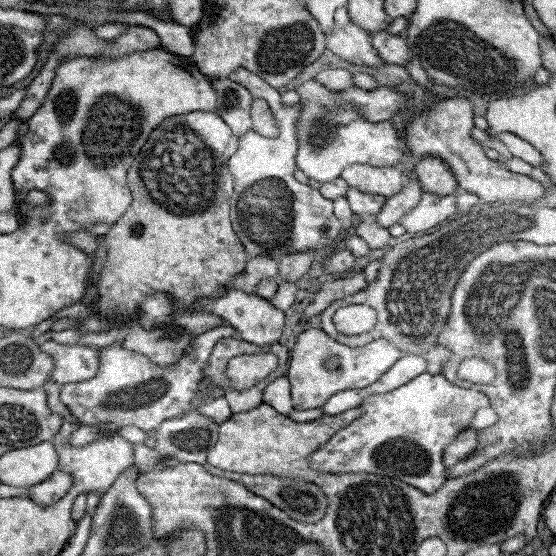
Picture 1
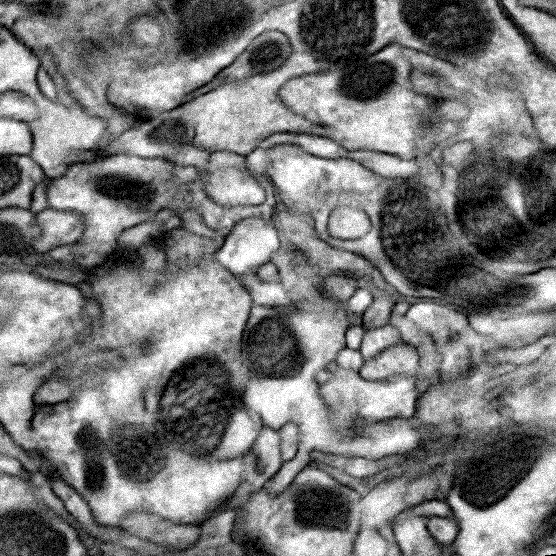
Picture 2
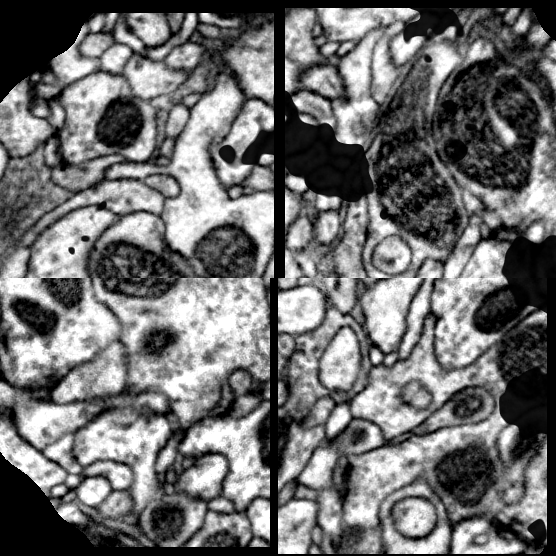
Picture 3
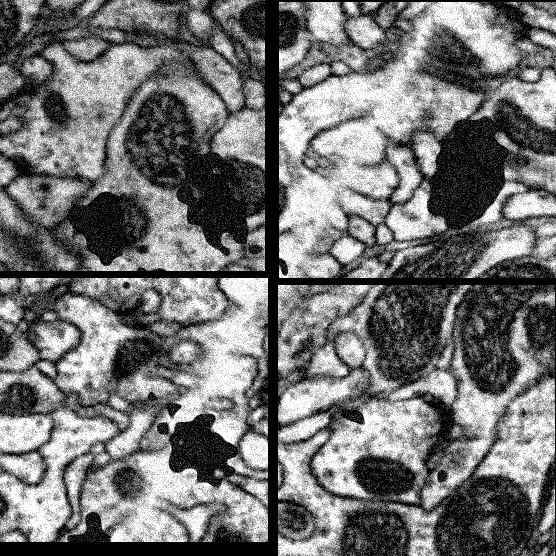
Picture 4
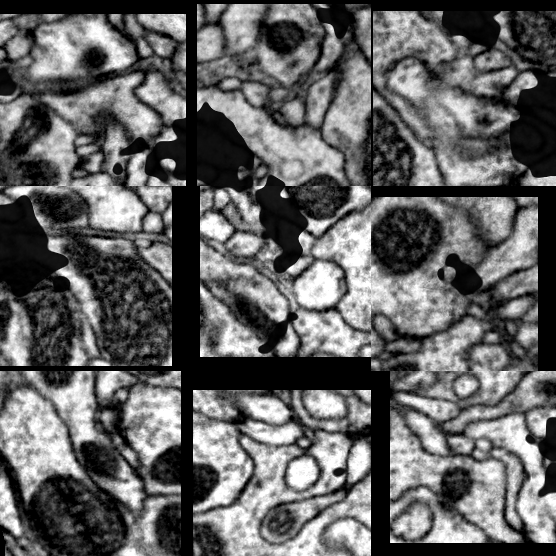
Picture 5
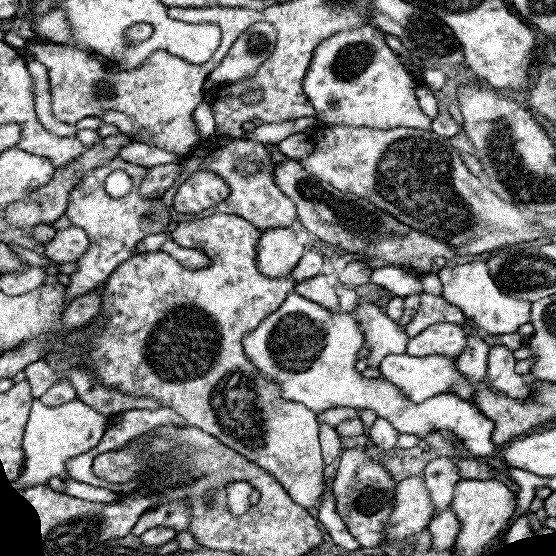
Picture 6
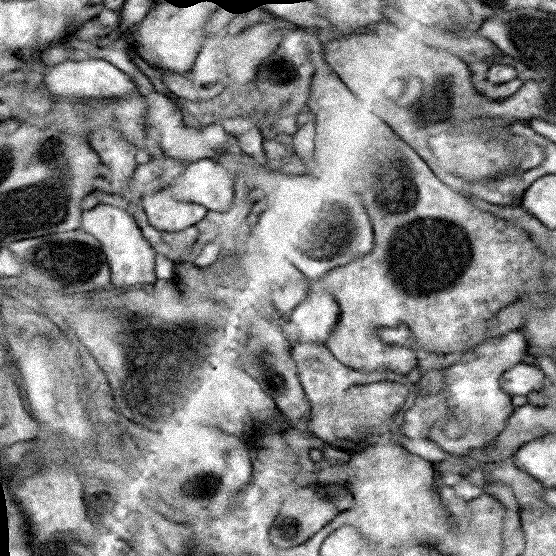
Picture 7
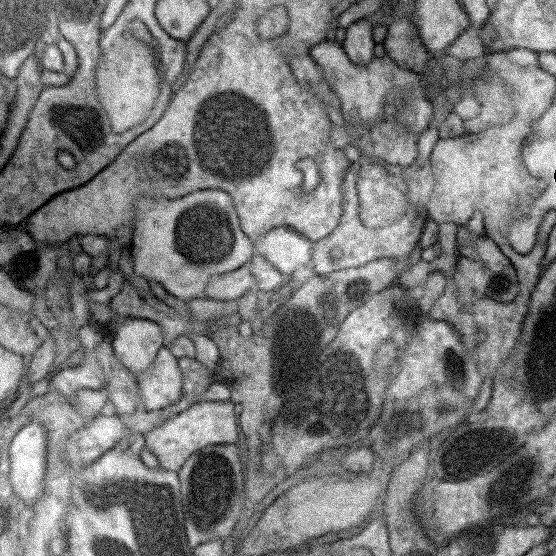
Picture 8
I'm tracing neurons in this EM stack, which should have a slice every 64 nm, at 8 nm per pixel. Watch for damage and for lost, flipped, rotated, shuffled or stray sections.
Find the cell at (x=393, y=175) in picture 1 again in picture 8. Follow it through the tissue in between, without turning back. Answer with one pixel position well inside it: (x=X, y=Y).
(x=160, y=387)

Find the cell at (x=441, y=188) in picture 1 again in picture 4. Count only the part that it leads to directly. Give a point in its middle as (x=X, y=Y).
(x=427, y=153)

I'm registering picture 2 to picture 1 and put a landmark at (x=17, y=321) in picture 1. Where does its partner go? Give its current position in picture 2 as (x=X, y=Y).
(x=14, y=278)

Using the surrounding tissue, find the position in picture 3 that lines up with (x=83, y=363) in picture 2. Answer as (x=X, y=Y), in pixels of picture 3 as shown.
(x=110, y=378)

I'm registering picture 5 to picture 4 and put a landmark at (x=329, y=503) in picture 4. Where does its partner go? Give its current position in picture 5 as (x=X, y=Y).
(x=242, y=510)

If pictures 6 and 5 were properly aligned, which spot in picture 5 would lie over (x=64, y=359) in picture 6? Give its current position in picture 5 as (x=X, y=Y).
(x=522, y=254)

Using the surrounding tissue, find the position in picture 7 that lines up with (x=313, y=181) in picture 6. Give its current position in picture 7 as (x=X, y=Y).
(x=265, y=382)

